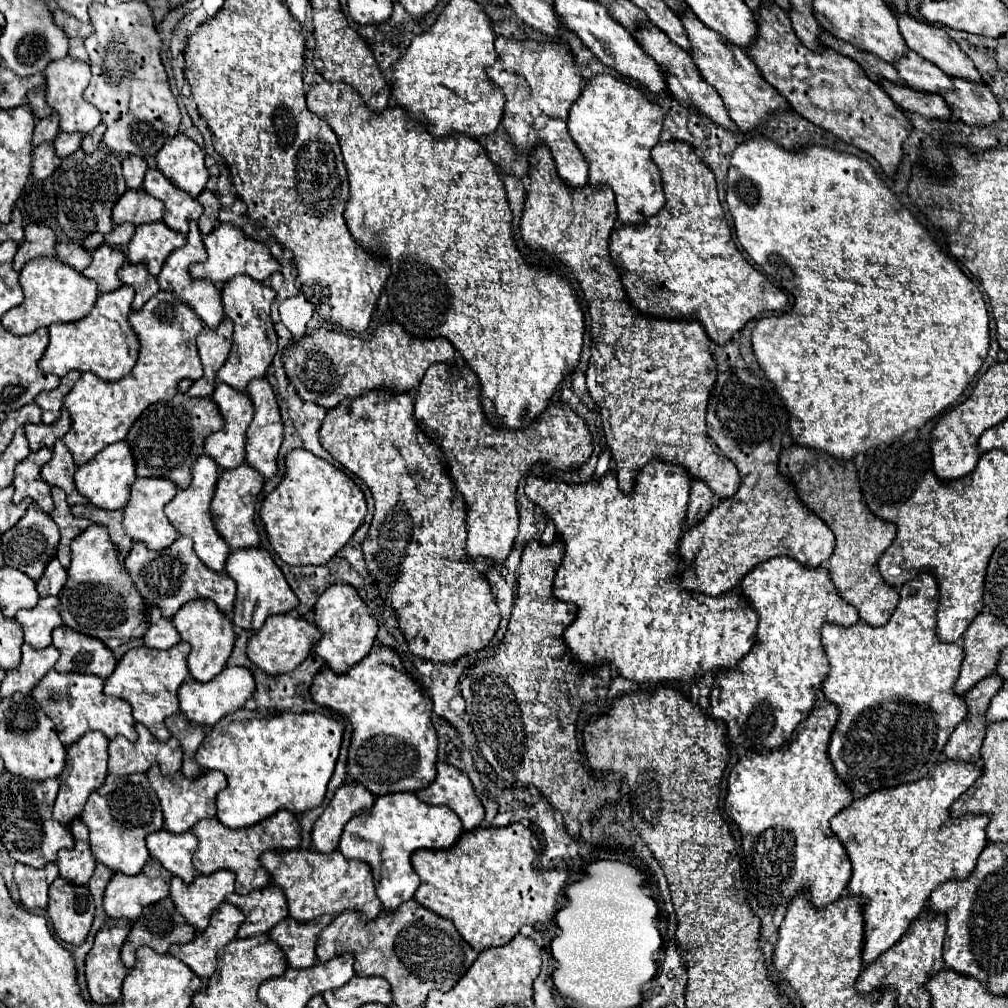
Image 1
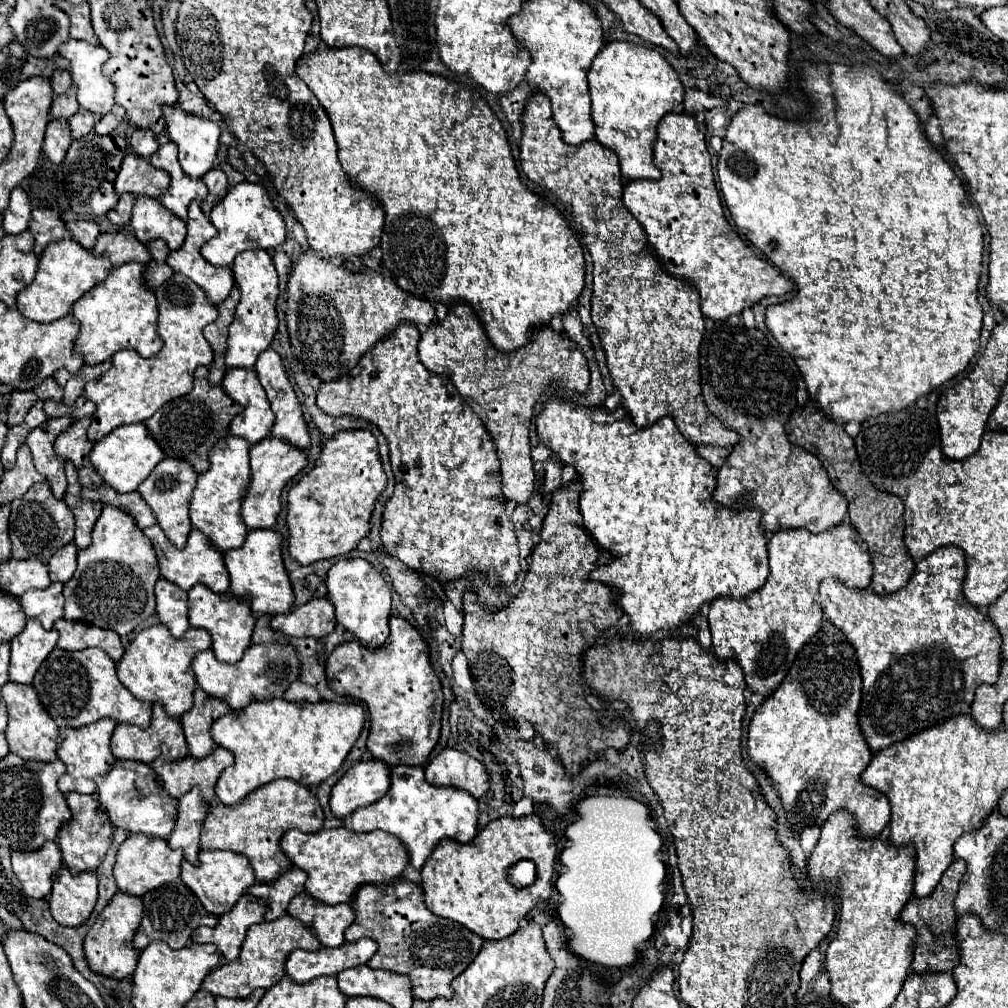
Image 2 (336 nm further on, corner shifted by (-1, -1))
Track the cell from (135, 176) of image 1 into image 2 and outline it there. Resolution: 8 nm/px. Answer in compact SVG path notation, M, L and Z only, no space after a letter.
M134 129L130 139L130 151L140 157L150 157L158 149L158 137L148 129Z

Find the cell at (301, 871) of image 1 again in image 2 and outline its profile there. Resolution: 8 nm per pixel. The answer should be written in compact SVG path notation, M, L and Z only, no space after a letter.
M336 827L316 833L302 833L298 829L290 829L282 837L282 849L294 865L308 873L306 893L328 905L352 901L360 885L392 883L408 865L408 851L404 843L398 845L394 835L382 831L356 833L348 827Z

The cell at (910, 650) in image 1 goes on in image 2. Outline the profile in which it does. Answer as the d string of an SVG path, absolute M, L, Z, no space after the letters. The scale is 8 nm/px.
M946 545L920 559L908 585L892 595L878 595L872 589L854 589L838 579L826 579L820 583L822 609L828 619L848 635L860 661L864 683L860 727L874 753L894 741L910 737L912 733L942 723L944 719L970 713L974 689L984 683L996 683L1002 661L1002 635L998 627L992 625L990 617L964 597L964 577L964 551Z

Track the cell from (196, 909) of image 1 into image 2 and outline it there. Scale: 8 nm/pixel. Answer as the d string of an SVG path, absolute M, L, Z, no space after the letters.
M200 851L200 865L194 867L186 859L182 861L182 879L184 883L196 893L200 903L204 903L204 909L214 915L224 915L228 913L236 901L244 895L244 891L256 881L254 871L250 867L250 861L234 851Z

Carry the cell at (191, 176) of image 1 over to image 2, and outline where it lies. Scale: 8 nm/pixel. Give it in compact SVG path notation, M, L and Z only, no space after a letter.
M166 105L166 107L162 107L162 111L164 111L164 117L166 117L166 125L168 125L168 137L180 149L180 165L182 165L184 173L194 177L194 179L198 179L204 173L208 173L212 169L214 161L216 161L218 139L220 139L220 125L210 121L210 119L186 113L178 105Z

